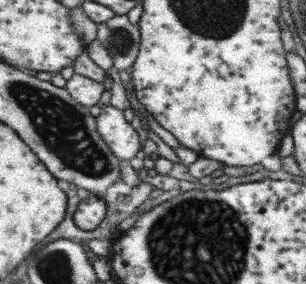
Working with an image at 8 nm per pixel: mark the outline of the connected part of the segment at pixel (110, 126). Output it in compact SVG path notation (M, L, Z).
M112 105L101 108L96 117L96 131L108 143L112 154L124 161L134 158L143 148L143 142L132 124L124 119L124 113L119 108Z

